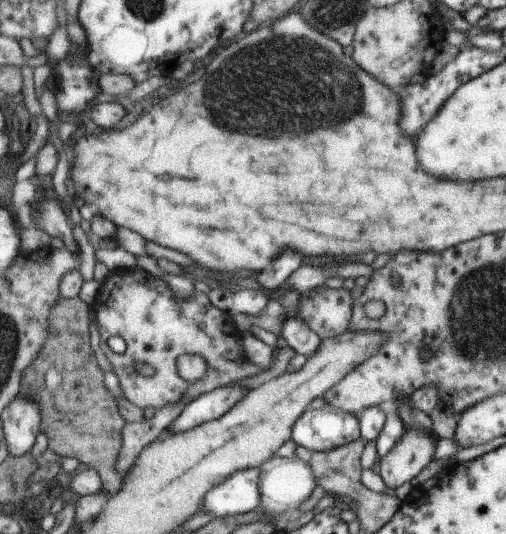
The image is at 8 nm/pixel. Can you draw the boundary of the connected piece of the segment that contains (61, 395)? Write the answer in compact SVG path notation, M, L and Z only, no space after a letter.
M60 297L54 306L53 316L50 320L52 334L46 346L33 364L26 370L22 380L22 390L19 395L29 395L42 406L42 428L49 439L48 448L61 457L76 458L79 462L96 469L107 493L117 495L124 483L124 475L116 469L118 456L121 455L123 446L123 428L125 418L119 414L116 398L113 397L105 386L103 374L97 362L97 356L91 348L91 330L89 330L89 309L91 305L81 298L72 299Z

